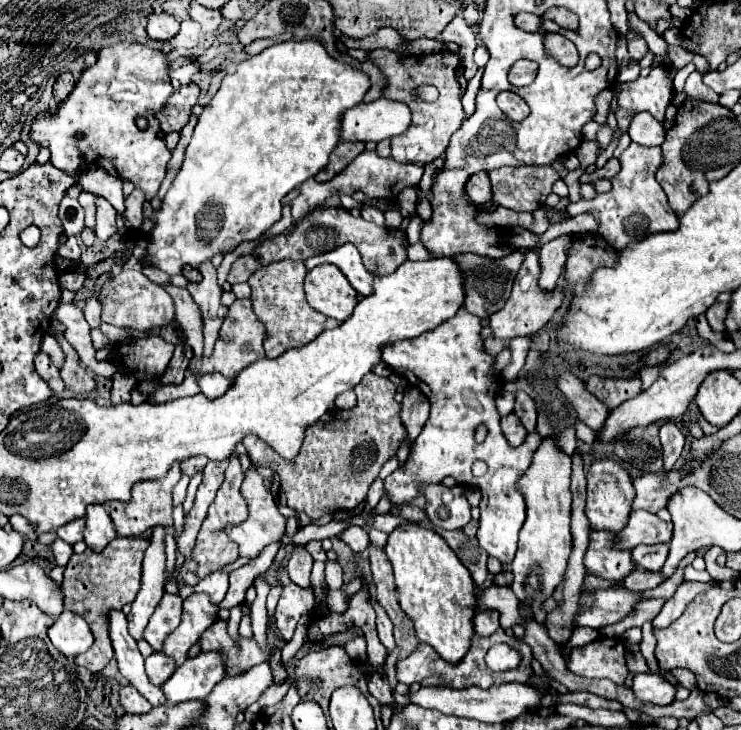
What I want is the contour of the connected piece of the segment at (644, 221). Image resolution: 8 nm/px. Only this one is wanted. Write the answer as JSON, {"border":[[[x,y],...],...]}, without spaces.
{"border":[[[630,144],[620,156],[620,172],[612,178],[612,190],[608,194],[598,194],[592,200],[592,208],[598,208],[598,234],[612,244],[616,250],[644,240],[656,232],[674,232],[680,222],[678,216],[668,206],[662,186],[656,182],[654,174],[662,164],[661,147]]]}

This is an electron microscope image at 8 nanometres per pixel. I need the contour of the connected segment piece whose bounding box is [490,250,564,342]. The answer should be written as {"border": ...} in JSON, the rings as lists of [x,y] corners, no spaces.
{"border":[[[522,250],[522,252],[524,252],[524,262],[522,262],[522,266],[514,278],[512,294],[510,294],[508,302],[504,304],[504,308],[490,316],[492,338],[504,340],[504,342],[510,342],[518,336],[532,336],[538,330],[542,330],[546,326],[546,322],[552,318],[554,310],[562,304],[562,298],[564,298],[564,288],[554,288],[550,292],[540,290],[540,286],[536,284],[538,274],[540,274],[538,254],[534,250]]]}

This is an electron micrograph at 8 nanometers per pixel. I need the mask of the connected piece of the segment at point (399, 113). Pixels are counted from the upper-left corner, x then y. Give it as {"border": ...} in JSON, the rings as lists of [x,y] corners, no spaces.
{"border":[[[378,98],[370,104],[348,108],[340,122],[340,140],[346,142],[380,142],[402,134],[410,126],[410,108],[406,104]]]}

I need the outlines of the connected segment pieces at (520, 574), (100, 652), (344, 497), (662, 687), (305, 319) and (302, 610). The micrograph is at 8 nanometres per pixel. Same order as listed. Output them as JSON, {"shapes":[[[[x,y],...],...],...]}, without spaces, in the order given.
{"shapes":[[[[542,438],[530,468],[516,482],[516,490],[524,496],[526,502],[526,522],[520,530],[518,552],[512,562],[512,574],[514,574],[512,590],[522,602],[526,602],[534,610],[536,622],[542,622],[542,618],[546,618],[546,614],[540,612],[540,604],[560,584],[572,548],[570,476],[572,476],[572,456],[564,454],[556,440]]],[[[118,536],[114,538],[104,552],[94,552],[86,548],[82,554],[72,554],[70,562],[64,570],[62,590],[64,590],[64,606],[72,610],[74,614],[82,616],[92,634],[94,644],[88,648],[88,652],[74,658],[76,666],[84,666],[90,672],[100,672],[114,656],[112,644],[108,640],[108,612],[112,608],[122,608],[124,604],[130,604],[136,598],[136,592],[140,588],[140,564],[144,550],[148,546],[148,540],[144,538],[132,538],[132,536]]],[[[368,372],[356,386],[358,404],[352,410],[332,410],[324,420],[308,428],[302,450],[296,460],[284,460],[272,452],[256,436],[246,436],[242,444],[254,466],[272,468],[280,476],[280,488],[288,498],[288,506],[296,512],[308,514],[318,520],[336,510],[358,508],[368,494],[370,484],[376,480],[380,468],[392,458],[406,438],[406,426],[400,418],[400,402],[394,400],[398,386],[388,376]]],[[[636,674],[632,680],[632,692],[638,700],[660,706],[674,700],[674,686],[660,674]]],[[[282,260],[282,262],[274,262],[266,268],[260,268],[252,274],[252,278],[248,280],[250,288],[252,288],[252,308],[254,314],[262,320],[262,324],[266,324],[266,332],[268,338],[264,342],[264,350],[268,358],[276,358],[282,352],[286,352],[288,348],[296,348],[296,346],[304,346],[308,342],[312,342],[322,330],[328,328],[336,328],[340,322],[334,318],[328,318],[316,310],[312,310],[312,306],[306,304],[306,296],[304,296],[304,276],[306,276],[306,266],[298,260]]],[[[284,566],[278,568],[278,582],[284,584],[282,596],[276,606],[276,624],[284,628],[284,638],[290,640],[294,634],[294,628],[298,624],[298,618],[302,614],[312,614],[314,610],[314,592],[312,588],[300,588],[288,578],[288,572]]]]}

